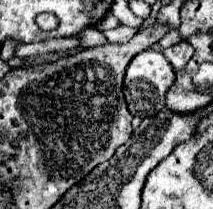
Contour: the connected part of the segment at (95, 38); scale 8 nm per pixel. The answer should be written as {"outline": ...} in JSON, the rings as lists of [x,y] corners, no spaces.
{"outline":[[[95,26],[85,28],[85,30],[81,32],[81,36],[83,36],[83,46],[85,46],[85,48],[91,48],[91,46],[103,46],[103,44],[105,44],[105,42],[103,42],[103,34],[101,34]]]}

